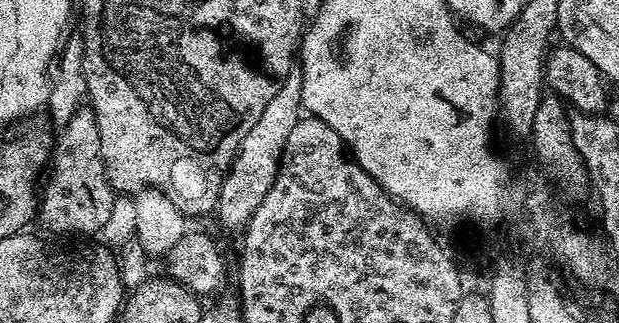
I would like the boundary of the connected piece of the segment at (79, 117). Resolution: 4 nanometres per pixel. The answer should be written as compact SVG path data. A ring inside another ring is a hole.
M78 108L68 124L56 134L55 152L48 173L49 182L39 193L39 222L42 227L53 233L100 234L111 216L115 194L105 174L99 127L92 108Z

